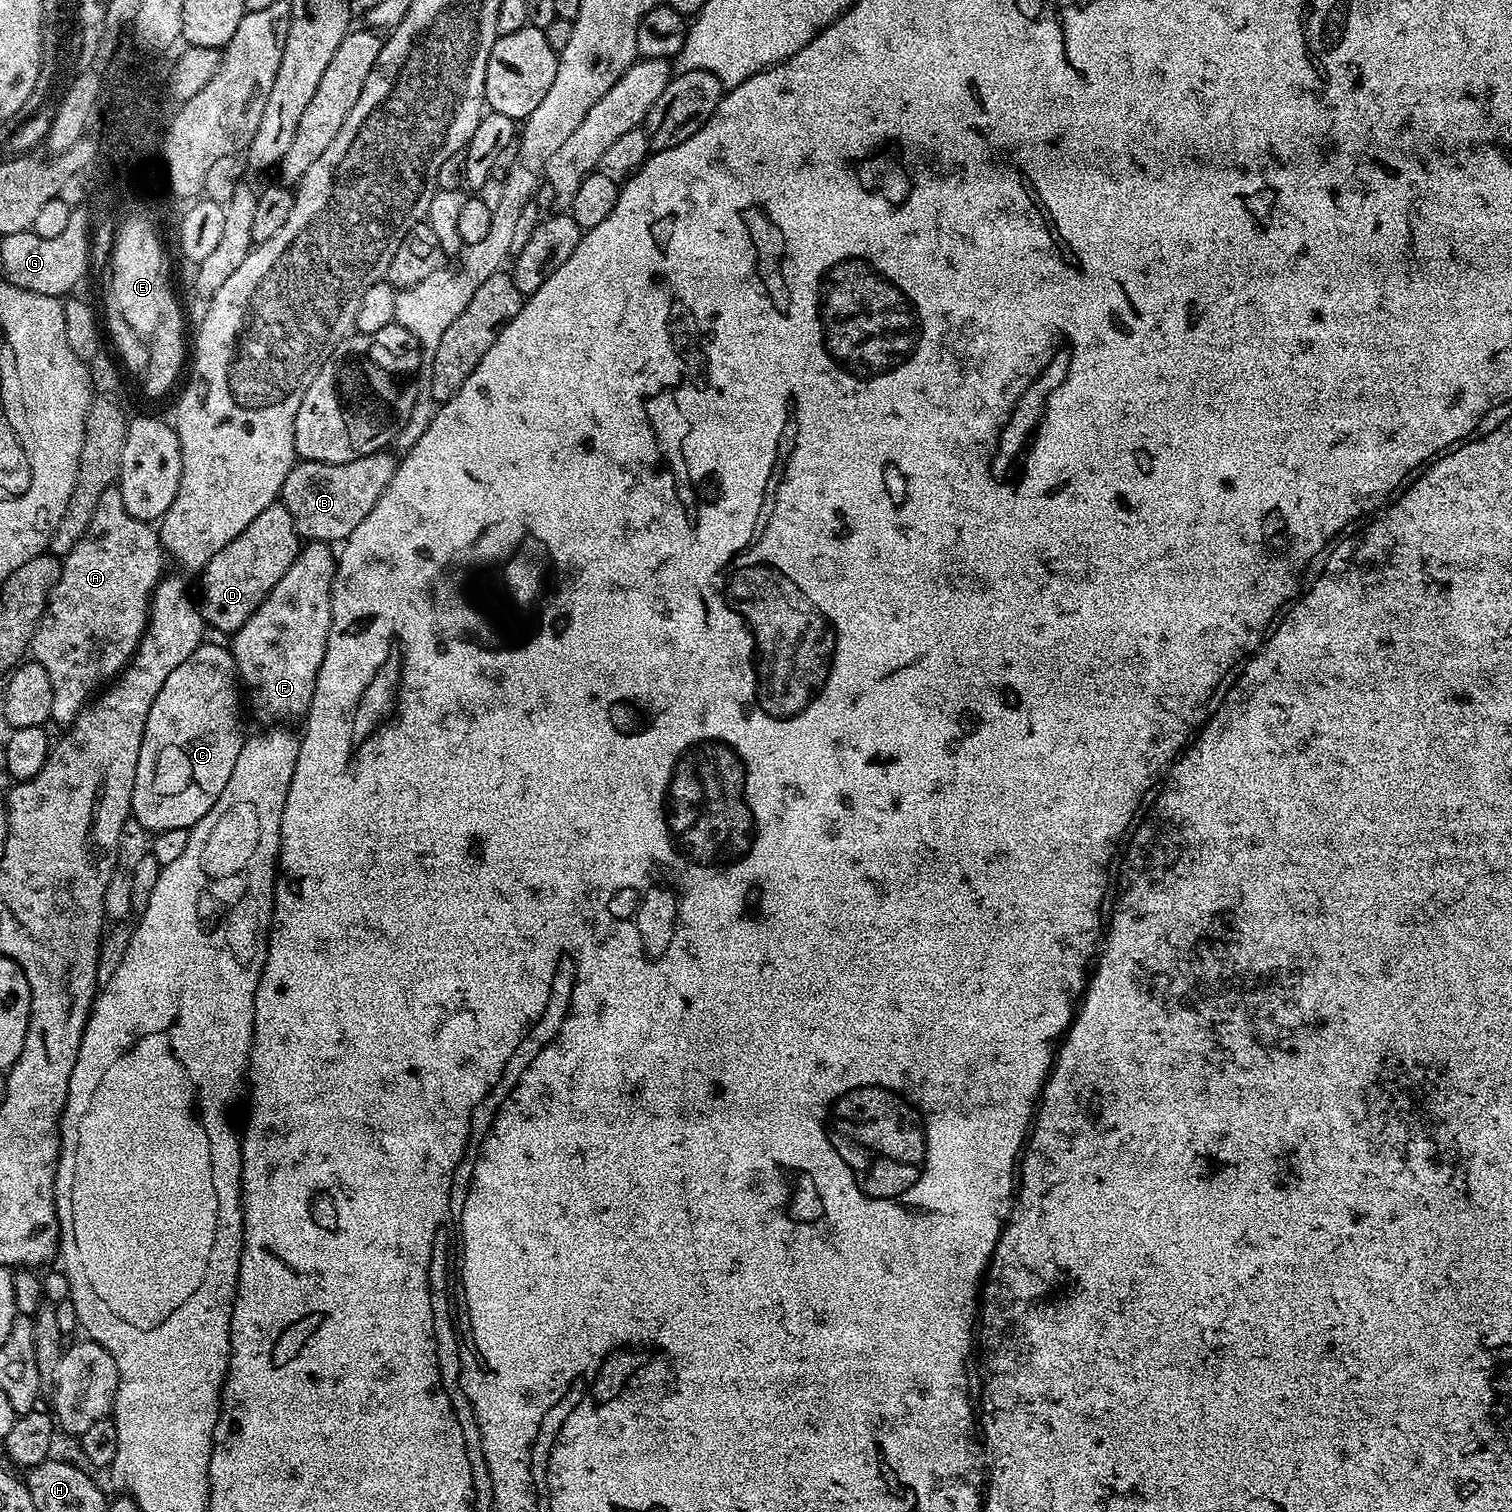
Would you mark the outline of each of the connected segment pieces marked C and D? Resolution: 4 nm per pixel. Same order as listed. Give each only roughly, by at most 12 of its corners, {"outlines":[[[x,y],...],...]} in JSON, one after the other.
{"outlines":[[[200,644],[150,706],[132,816],[192,829],[246,739],[225,645]],[[266,506],[199,573],[205,625],[237,632],[301,547]]]}

